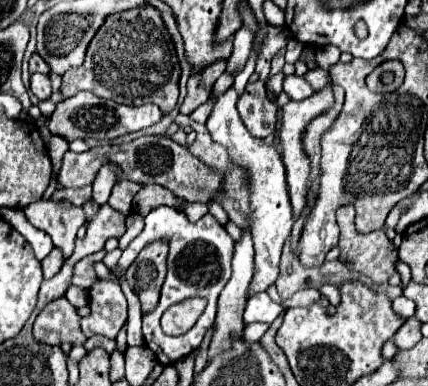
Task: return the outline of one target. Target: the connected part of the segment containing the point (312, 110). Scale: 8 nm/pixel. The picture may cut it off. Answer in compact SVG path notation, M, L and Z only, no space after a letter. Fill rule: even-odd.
M328 83L324 89L316 91L314 95L310 95L304 101L290 101L284 107L284 115L282 115L282 131L280 131L280 139L282 139L282 161L286 165L286 181L288 181L288 191L290 191L290 201L292 201L292 211L294 211L294 219L298 219L302 215L302 211L308 207L308 177L310 177L310 157L304 151L304 133L306 127L310 125L312 119L316 119L318 115L326 113L330 107L334 105L334 93L332 93L332 83Z

